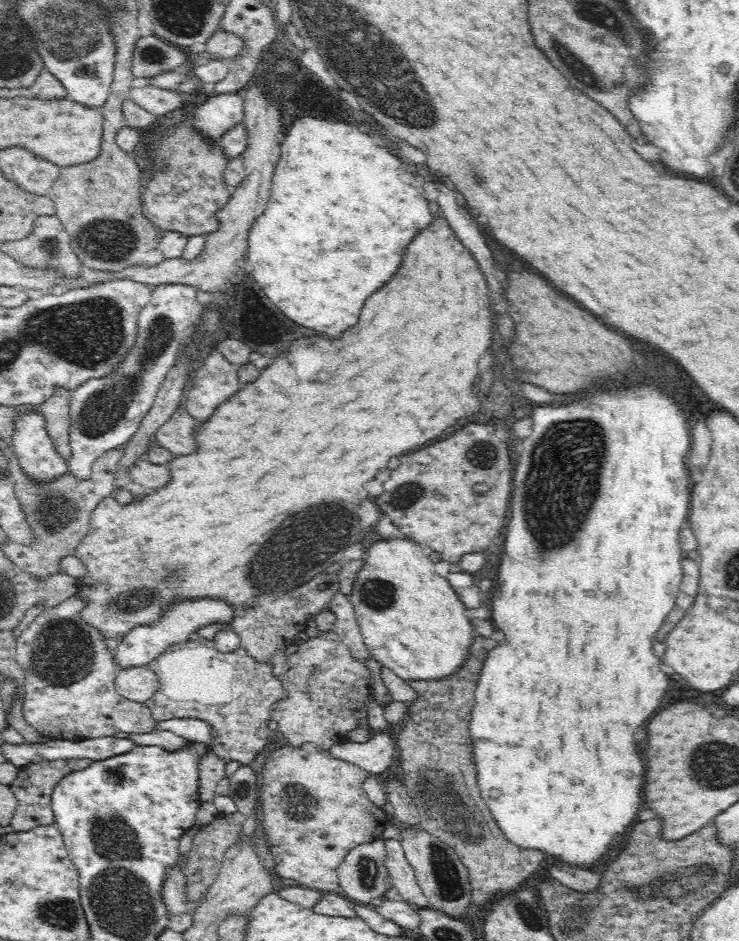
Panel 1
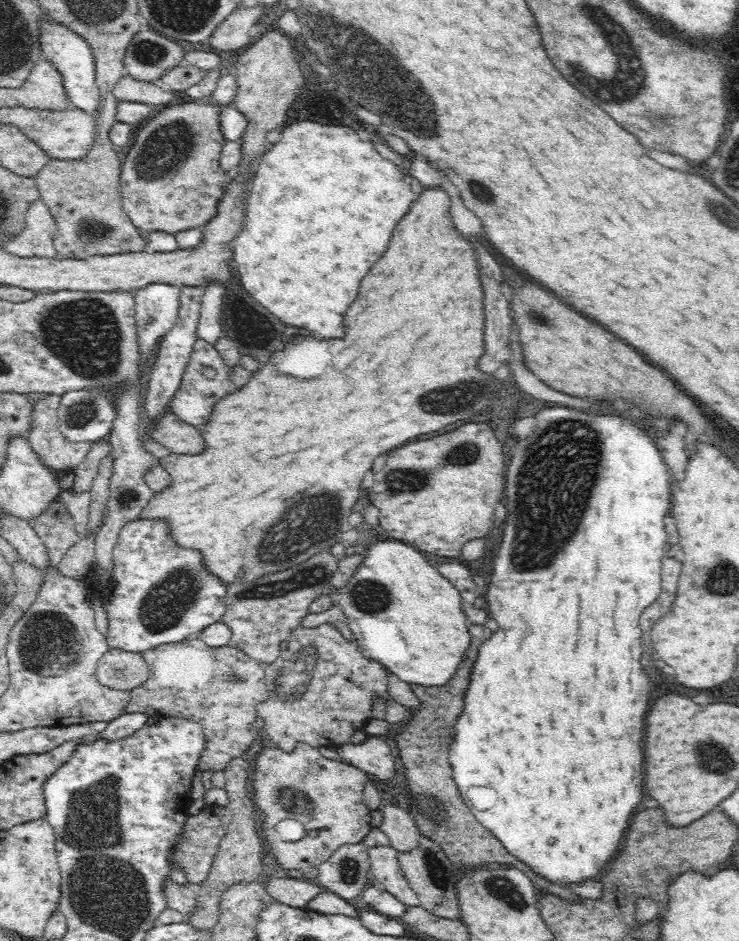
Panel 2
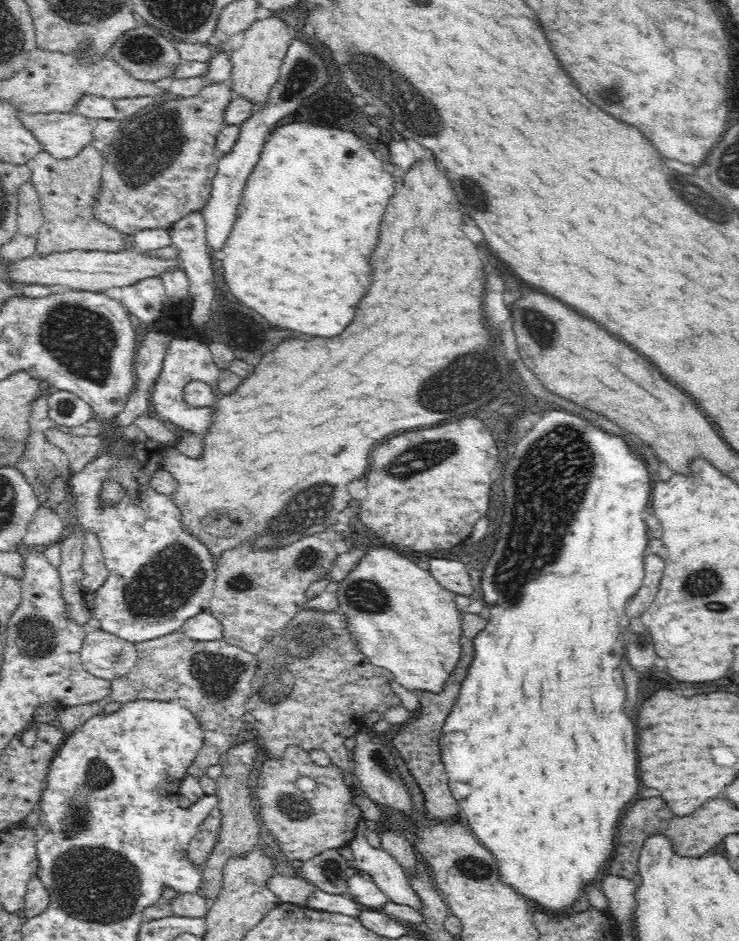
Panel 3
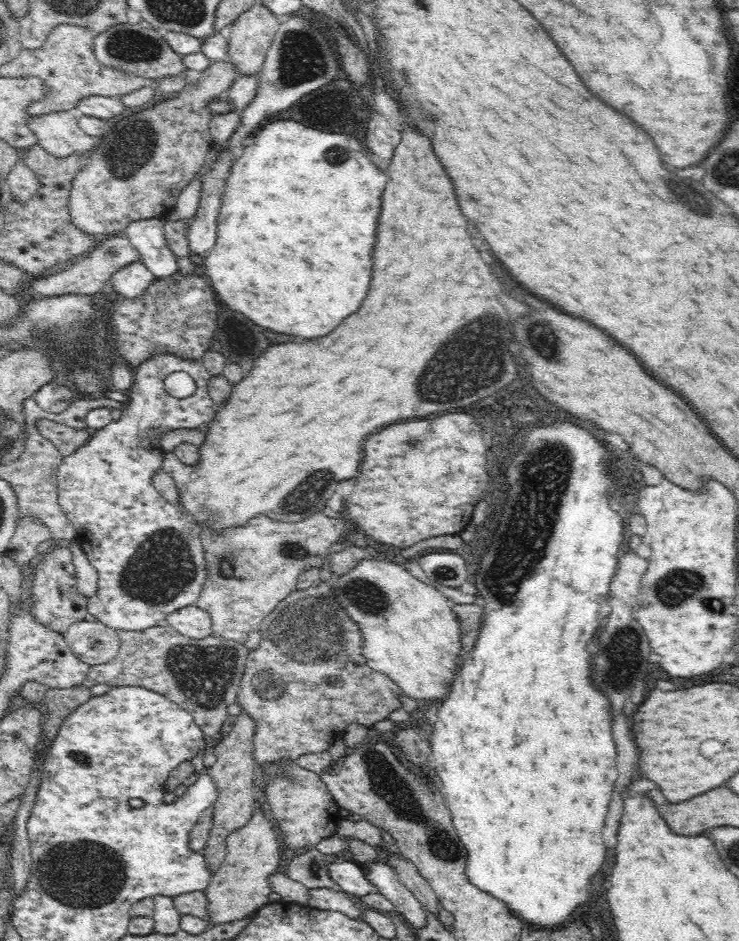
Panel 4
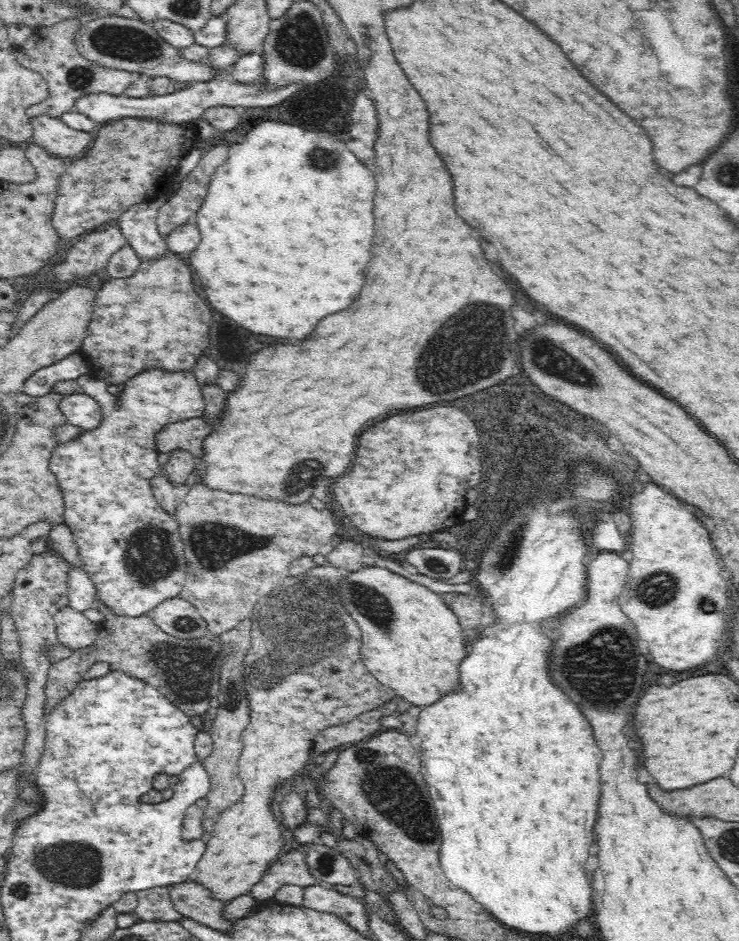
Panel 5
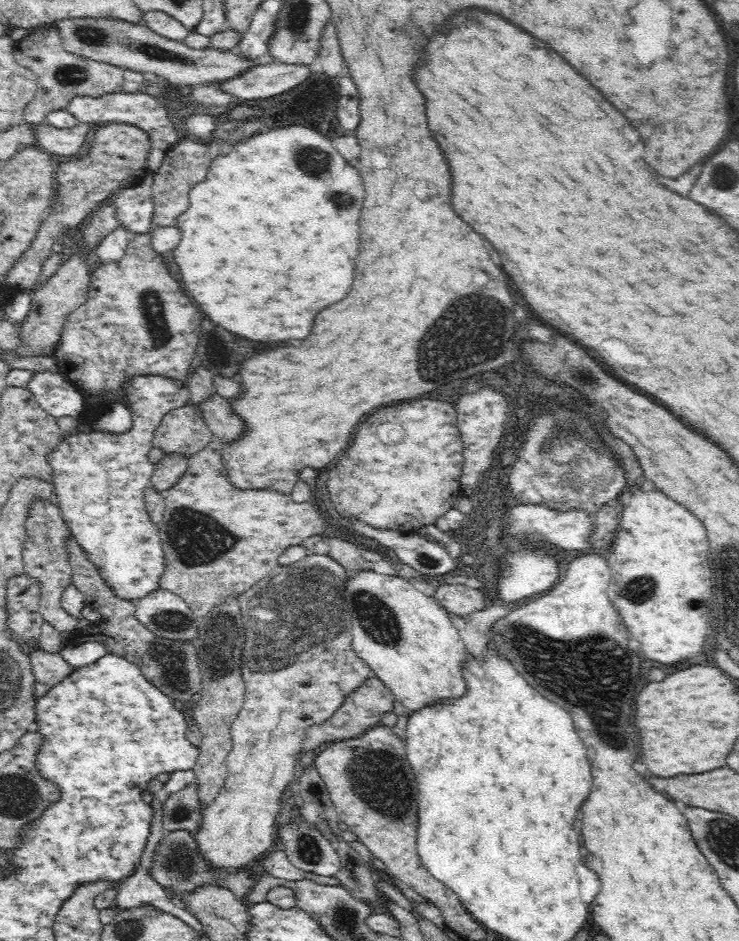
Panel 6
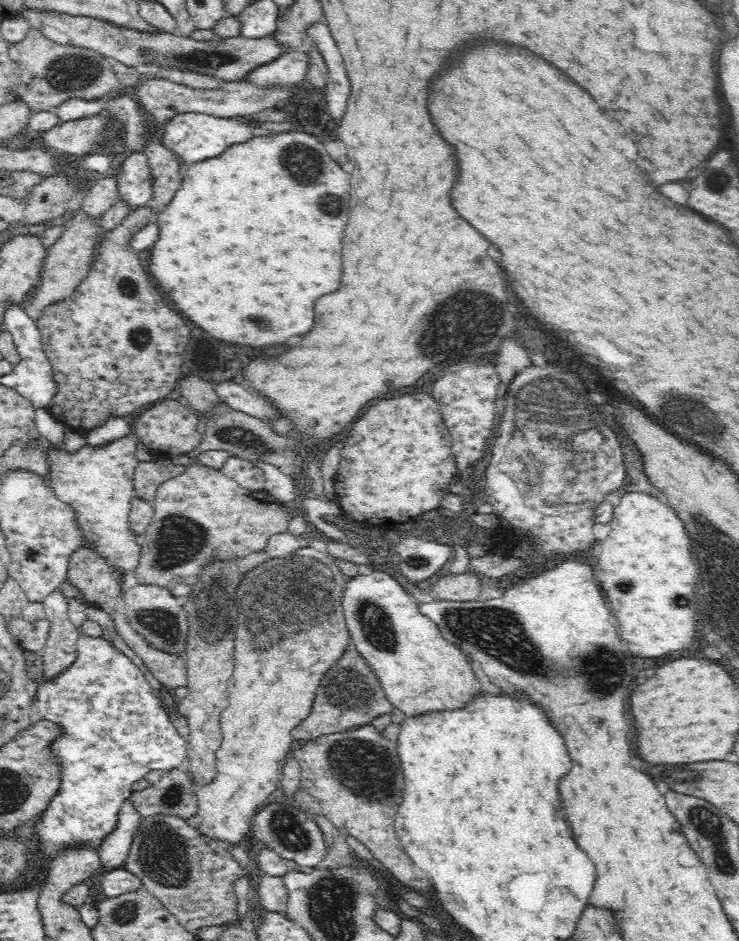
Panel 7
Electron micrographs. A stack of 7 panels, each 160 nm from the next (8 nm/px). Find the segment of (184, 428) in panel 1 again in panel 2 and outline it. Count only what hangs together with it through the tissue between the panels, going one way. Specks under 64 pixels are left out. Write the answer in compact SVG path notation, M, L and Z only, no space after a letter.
M160 412L148 436L176 454L200 454L204 450L201 427L192 426L175 414Z

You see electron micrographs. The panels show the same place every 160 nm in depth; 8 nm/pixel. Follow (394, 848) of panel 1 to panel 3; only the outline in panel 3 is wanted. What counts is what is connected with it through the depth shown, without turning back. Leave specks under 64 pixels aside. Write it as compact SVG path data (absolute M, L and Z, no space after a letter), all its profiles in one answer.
M362 817L358 822L354 838L348 844L355 867L358 871L370 874L390 901L419 910L422 903L411 887L405 870L389 852L374 848L366 840L366 832L368 828Z

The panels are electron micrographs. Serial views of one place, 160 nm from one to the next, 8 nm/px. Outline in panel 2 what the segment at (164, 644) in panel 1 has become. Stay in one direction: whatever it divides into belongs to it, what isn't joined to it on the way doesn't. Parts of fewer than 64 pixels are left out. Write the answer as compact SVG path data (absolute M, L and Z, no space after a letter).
M132 519L120 530L113 554L113 591L105 602L109 618L107 644L109 649L143 653L154 650L164 643L182 642L193 639L212 623L222 622L227 586L218 577L210 574L202 564L202 554L194 550L184 550L170 539L168 523L150 519Z

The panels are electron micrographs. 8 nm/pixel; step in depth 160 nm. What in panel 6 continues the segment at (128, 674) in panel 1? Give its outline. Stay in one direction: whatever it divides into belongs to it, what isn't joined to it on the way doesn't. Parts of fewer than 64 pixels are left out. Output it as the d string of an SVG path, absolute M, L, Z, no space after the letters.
M55 501L50 502L32 502L28 506L28 520L25 522L25 532L27 537L24 541L23 554L24 566L23 572L41 585L41 598L39 602L39 613L44 621L48 622L58 632L68 633L70 636L80 628L86 628L87 623L81 617L65 612L61 605L61 596L64 589L71 583L74 576L73 568L69 565L67 550L65 548L66 540L71 536L68 525L64 522L60 507Z

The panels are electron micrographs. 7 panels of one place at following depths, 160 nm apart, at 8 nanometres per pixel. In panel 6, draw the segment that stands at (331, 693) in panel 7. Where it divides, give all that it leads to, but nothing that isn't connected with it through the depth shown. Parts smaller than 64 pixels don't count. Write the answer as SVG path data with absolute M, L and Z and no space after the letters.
M376 677L369 678L363 687L359 687L354 694L344 698L340 710L328 722L312 726L306 731L303 748L312 753L317 752L325 745L334 741L343 741L362 736L370 729L382 724L382 715L387 712L393 712L395 697L389 692L389 689Z

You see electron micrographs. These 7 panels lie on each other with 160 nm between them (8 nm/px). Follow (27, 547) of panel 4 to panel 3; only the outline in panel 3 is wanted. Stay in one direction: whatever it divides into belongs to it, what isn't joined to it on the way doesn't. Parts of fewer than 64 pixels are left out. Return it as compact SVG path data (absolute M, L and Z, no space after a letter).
M42 507L38 509L29 522L23 544L36 548L43 548L49 544L59 542L65 523L52 509Z

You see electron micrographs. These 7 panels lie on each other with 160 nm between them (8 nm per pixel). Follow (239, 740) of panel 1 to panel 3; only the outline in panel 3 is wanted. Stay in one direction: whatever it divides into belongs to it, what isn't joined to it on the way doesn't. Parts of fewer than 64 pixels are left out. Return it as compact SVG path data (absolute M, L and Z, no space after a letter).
M184 632L162 635L161 637L135 644L139 654L139 665L132 674L117 678L112 684L112 694L99 701L82 704L88 706L88 718L80 718L72 731L82 724L100 716L112 702L122 704L128 701L176 701L185 706L200 722L205 732L205 744L187 768L187 774L203 777L210 766L219 764L220 755L238 740L239 732L245 729L243 718L245 702L252 695L252 678L259 666L257 656L228 644L223 638L214 641L197 641Z

